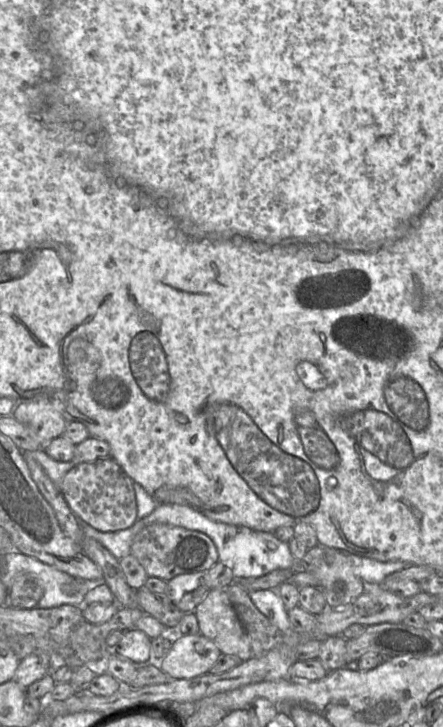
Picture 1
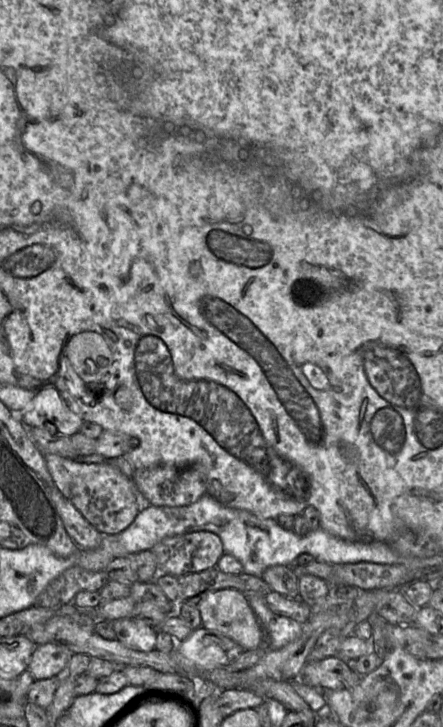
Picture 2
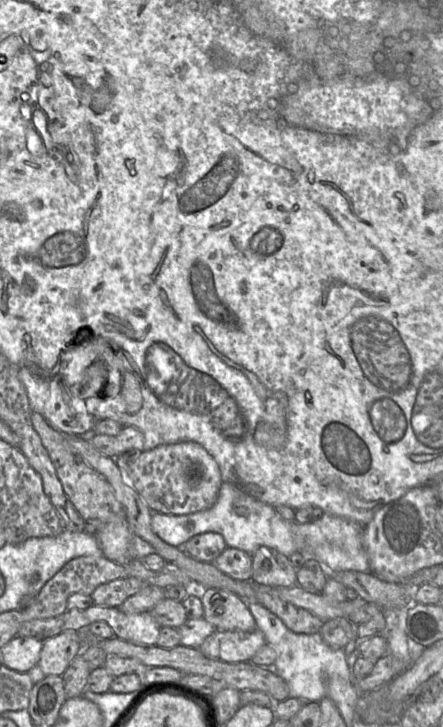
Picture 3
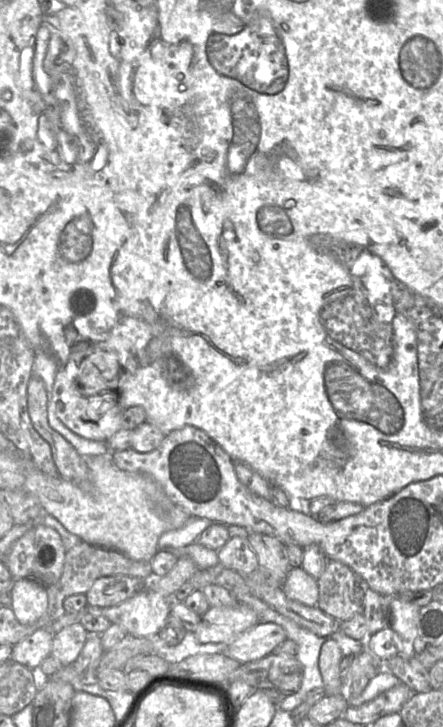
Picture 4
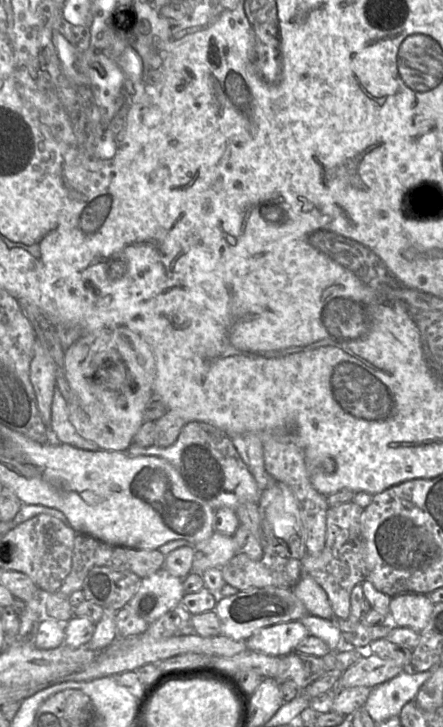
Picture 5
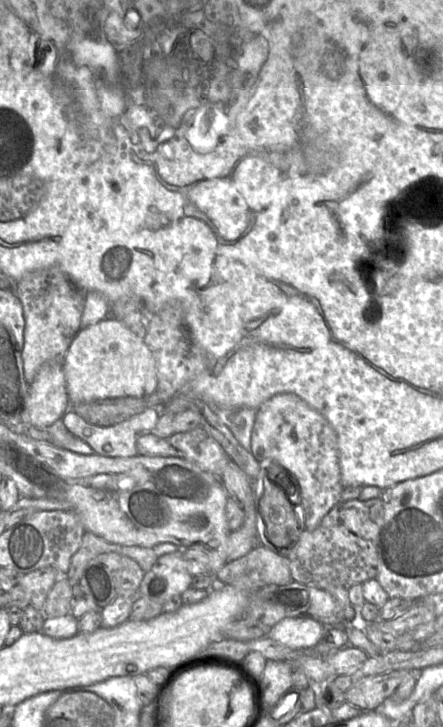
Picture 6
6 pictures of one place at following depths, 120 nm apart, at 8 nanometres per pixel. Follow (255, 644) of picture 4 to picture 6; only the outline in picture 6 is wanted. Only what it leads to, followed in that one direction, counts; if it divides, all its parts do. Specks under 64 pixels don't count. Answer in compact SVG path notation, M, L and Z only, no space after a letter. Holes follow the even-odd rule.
M303 616L286 618L273 626L267 637L293 649L310 649L320 643L325 626Z

